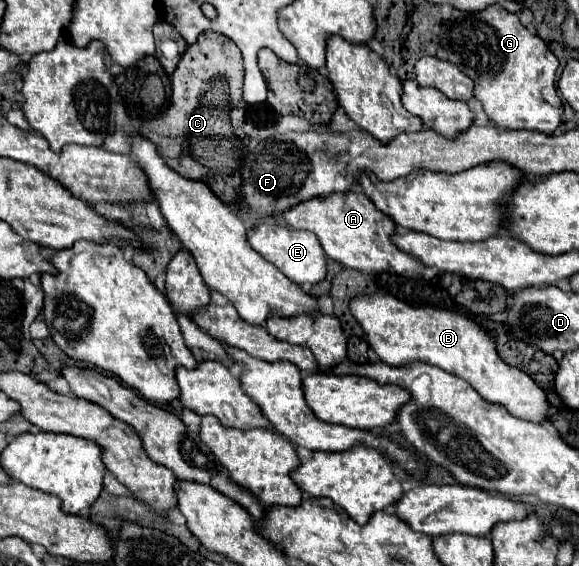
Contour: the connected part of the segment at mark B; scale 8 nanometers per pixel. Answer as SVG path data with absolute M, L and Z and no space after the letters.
M361 294L349 304L375 354L389 366L405 366L421 360L443 368L469 382L487 402L505 406L513 416L529 422L545 422L551 412L545 392L523 370L509 366L495 350L495 340L475 320L435 306L409 306L389 294Z

